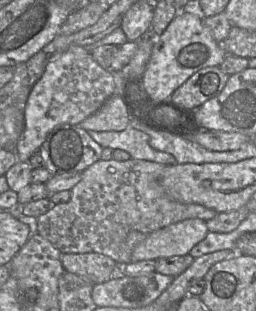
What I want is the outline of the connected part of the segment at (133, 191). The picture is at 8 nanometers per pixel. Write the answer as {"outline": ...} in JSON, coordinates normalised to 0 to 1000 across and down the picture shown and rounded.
{"outline":[[[520,508],[480,521],[445,511],[383,514],[316,556],[316,579],[273,611],[277,637],[266,650],[215,656],[199,675],[145,701],[145,752],[242,814],[395,814],[453,842],[500,849],[523,797],[594,746],[742,701],[813,711],[852,688],[789,659],[707,653],[664,637],[629,595],[641,537],[629,524]]]}

